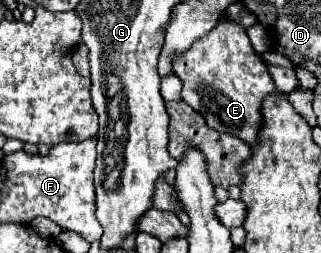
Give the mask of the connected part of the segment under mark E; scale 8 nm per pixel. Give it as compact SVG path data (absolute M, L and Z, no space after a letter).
M220 17L218 25L206 37L194 41L194 45L180 57L174 57L172 67L174 75L182 81L182 101L198 111L208 127L236 135L248 145L256 143L258 127L262 123L262 99L278 91L266 63L254 53L246 29L240 23Z

